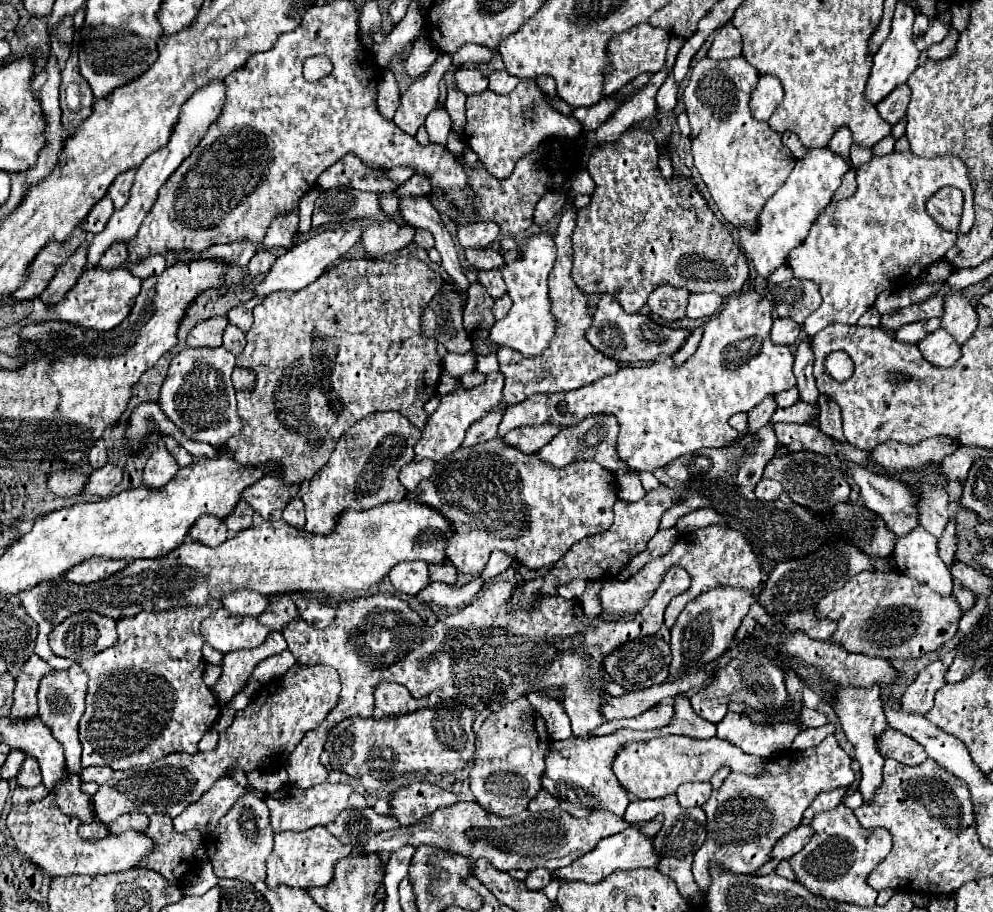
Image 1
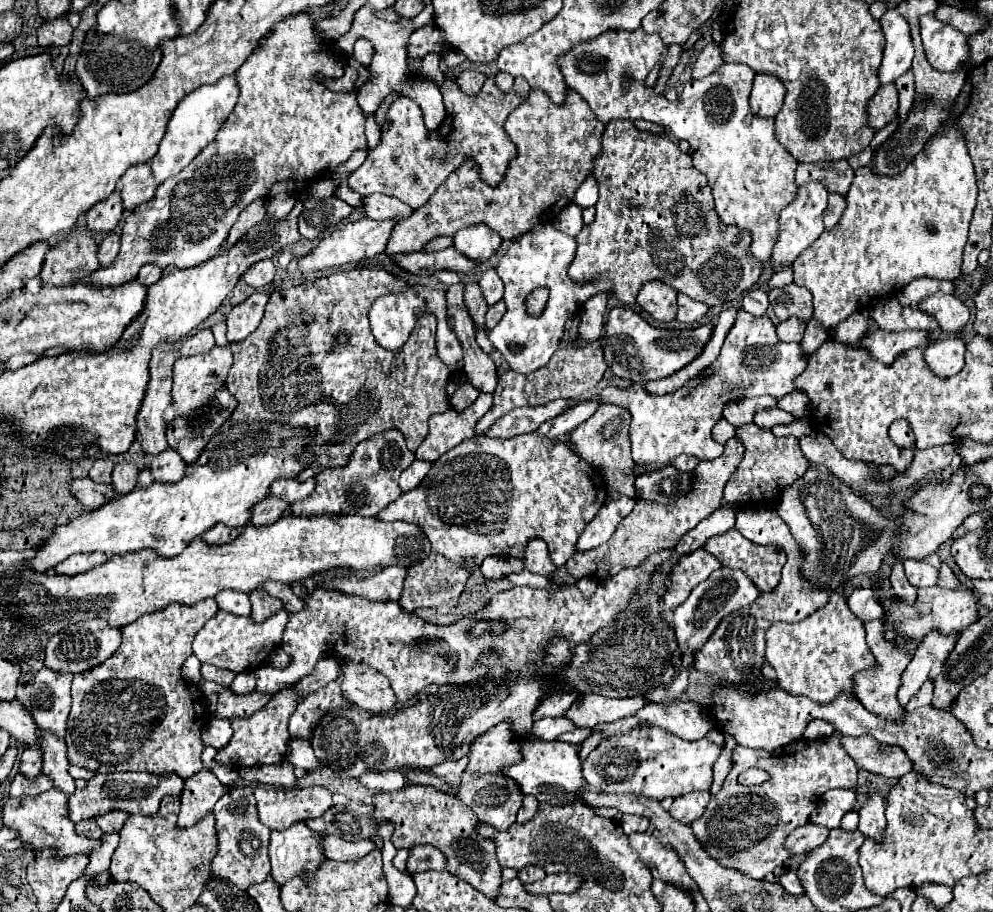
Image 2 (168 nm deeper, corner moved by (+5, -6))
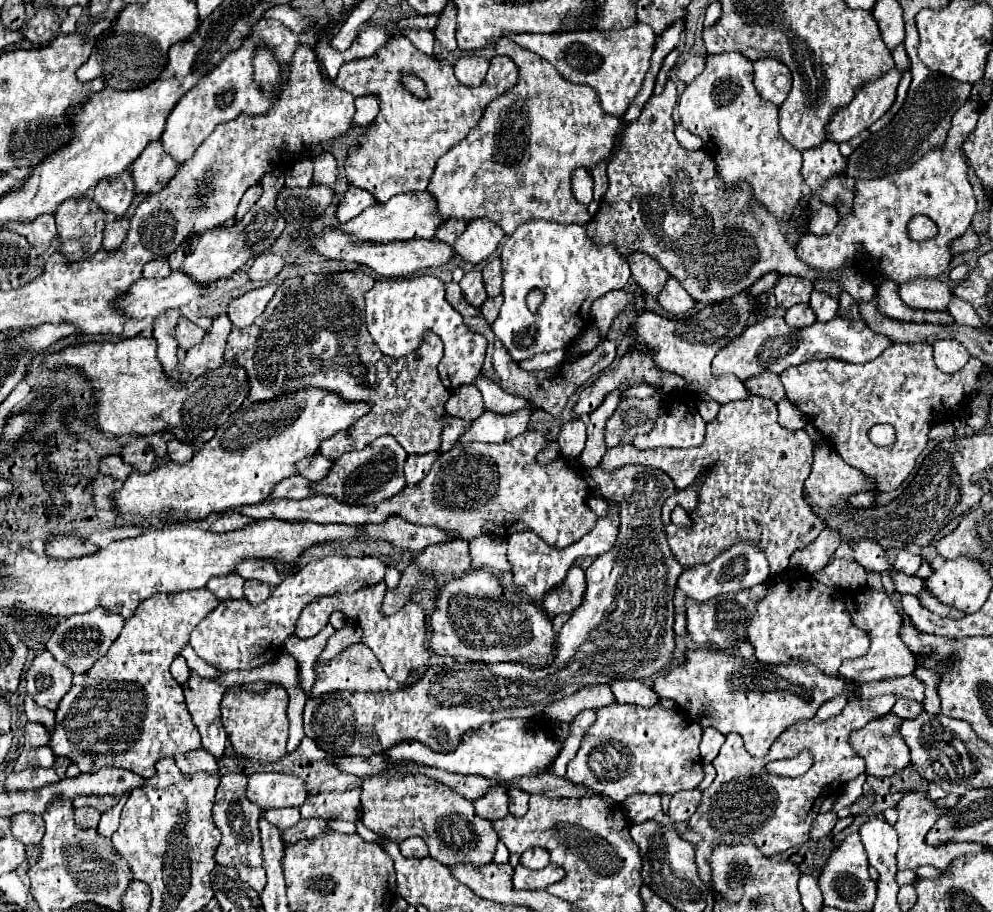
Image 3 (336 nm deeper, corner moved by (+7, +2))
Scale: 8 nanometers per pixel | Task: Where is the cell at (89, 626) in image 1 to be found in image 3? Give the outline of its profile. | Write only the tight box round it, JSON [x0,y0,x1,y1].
[46,608,124,674]

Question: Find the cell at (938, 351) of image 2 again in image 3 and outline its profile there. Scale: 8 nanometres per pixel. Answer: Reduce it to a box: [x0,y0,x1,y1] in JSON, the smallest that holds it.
[932,340,970,374]

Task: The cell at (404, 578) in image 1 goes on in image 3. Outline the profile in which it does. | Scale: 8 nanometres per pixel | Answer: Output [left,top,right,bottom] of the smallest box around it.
[190,556,386,672]

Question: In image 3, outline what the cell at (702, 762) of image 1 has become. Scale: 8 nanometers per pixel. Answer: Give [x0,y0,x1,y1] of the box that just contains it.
[564,704,704,802]

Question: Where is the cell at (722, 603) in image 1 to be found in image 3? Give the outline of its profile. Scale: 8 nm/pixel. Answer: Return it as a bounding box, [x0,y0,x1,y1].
[678,542,770,600]

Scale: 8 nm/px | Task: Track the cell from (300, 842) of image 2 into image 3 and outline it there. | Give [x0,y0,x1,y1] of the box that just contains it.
[264,808,300,832]

